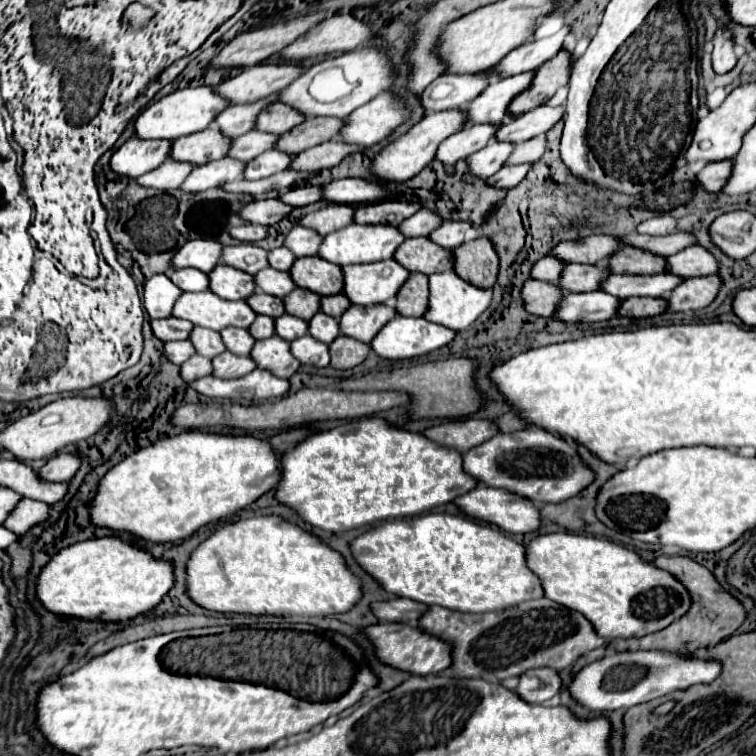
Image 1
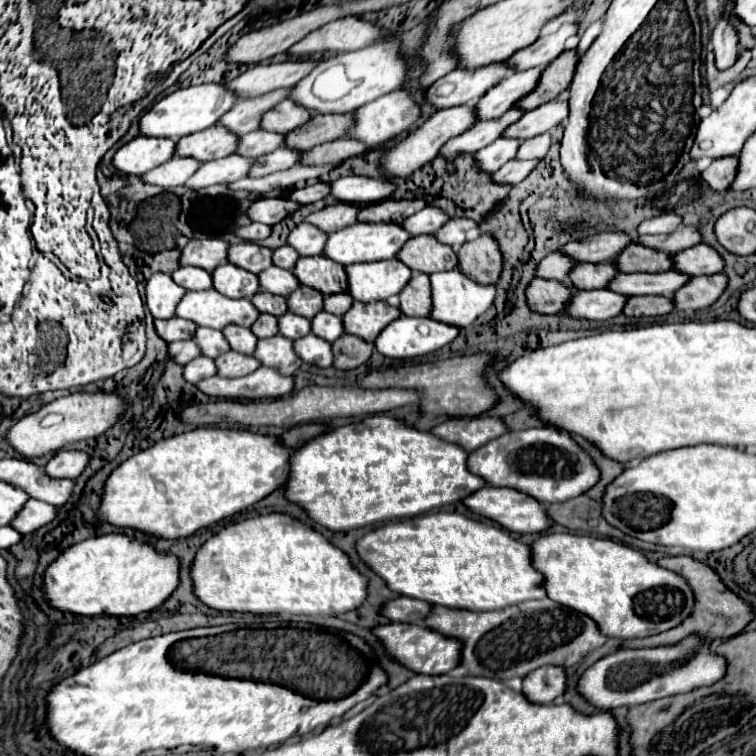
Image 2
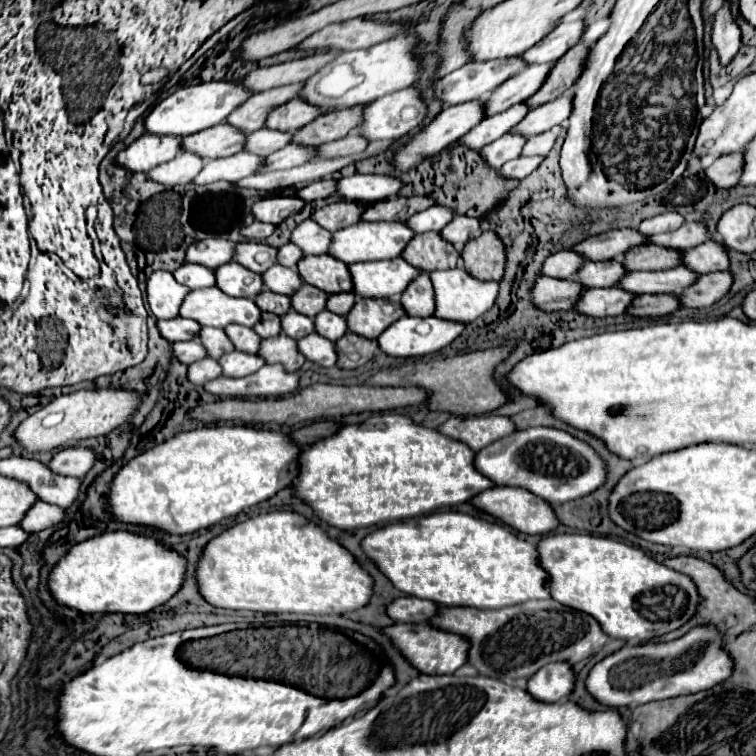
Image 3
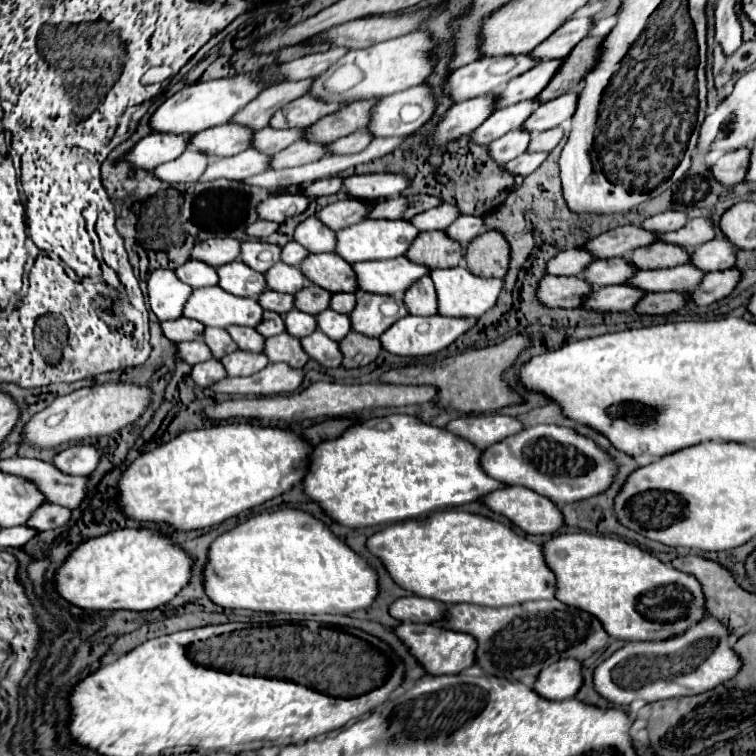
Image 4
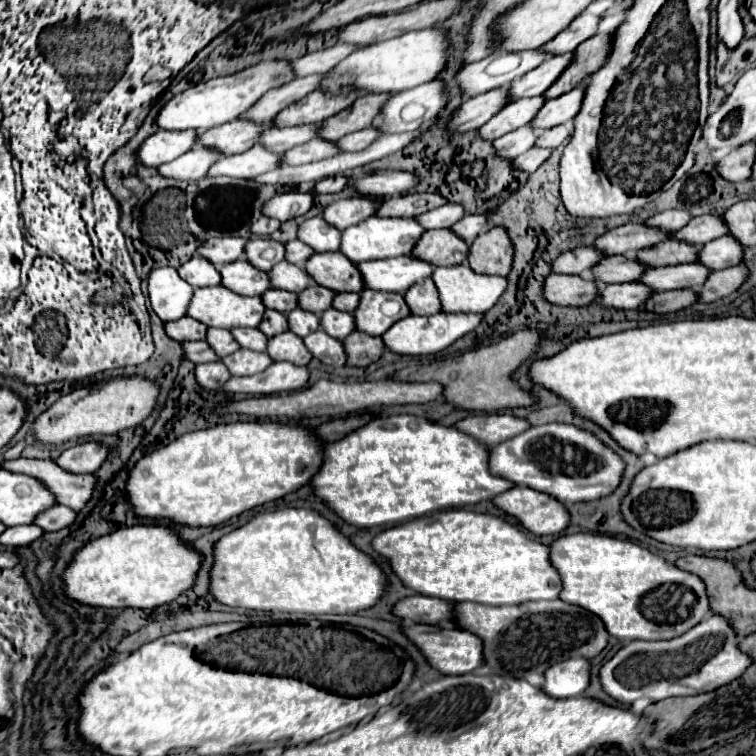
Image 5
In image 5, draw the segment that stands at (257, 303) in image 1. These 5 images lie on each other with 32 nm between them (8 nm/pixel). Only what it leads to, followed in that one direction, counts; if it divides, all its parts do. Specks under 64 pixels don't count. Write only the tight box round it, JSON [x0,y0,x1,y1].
[262,288,298,314]

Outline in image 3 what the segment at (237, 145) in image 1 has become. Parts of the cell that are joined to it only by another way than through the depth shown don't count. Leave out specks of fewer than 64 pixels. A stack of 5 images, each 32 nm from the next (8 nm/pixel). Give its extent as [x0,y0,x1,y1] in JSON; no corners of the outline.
[244,128,294,156]

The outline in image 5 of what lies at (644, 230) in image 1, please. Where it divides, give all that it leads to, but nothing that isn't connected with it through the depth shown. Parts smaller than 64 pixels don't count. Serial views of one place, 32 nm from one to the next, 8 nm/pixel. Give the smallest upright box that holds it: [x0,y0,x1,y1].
[646,208,690,230]

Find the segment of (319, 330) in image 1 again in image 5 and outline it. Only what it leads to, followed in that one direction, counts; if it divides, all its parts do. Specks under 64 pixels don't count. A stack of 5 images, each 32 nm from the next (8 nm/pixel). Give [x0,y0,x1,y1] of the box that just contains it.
[320,308,356,340]

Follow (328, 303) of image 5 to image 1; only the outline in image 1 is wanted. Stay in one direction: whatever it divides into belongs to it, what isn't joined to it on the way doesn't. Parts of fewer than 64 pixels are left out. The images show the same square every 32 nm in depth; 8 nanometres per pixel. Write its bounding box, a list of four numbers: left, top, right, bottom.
[284,288,320,320]

